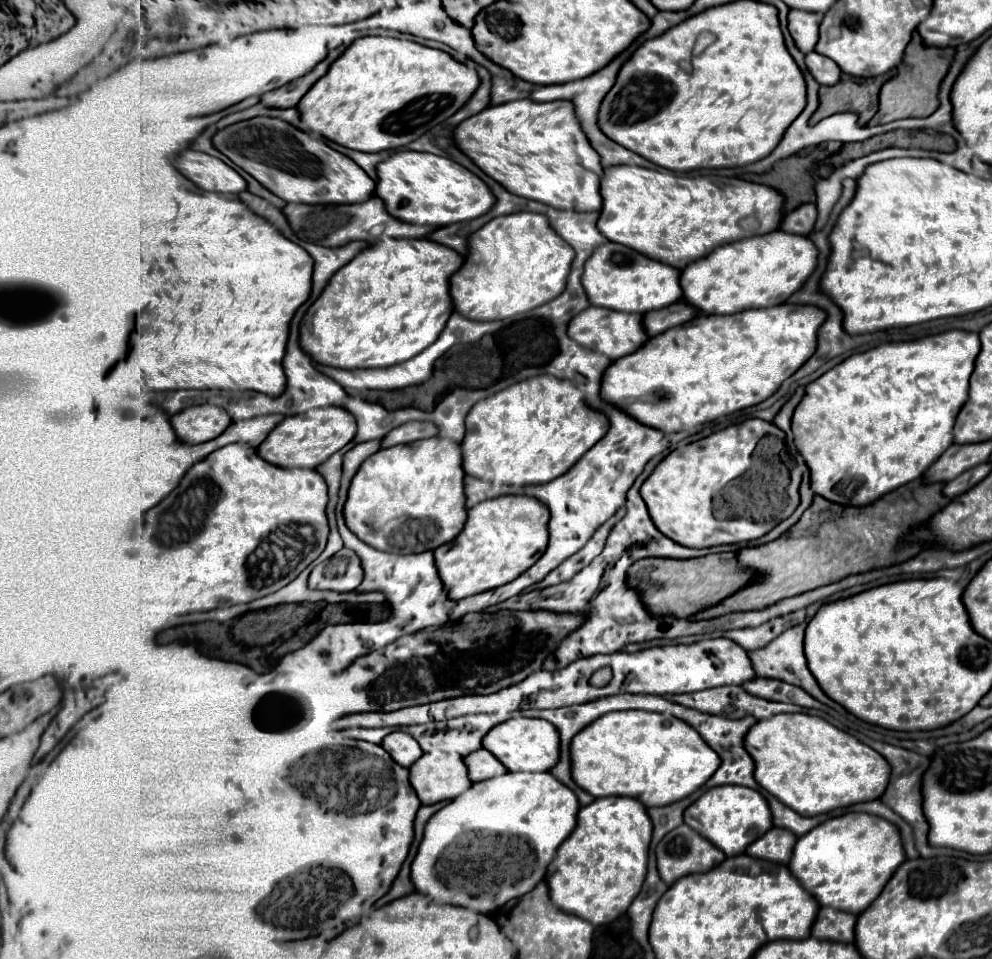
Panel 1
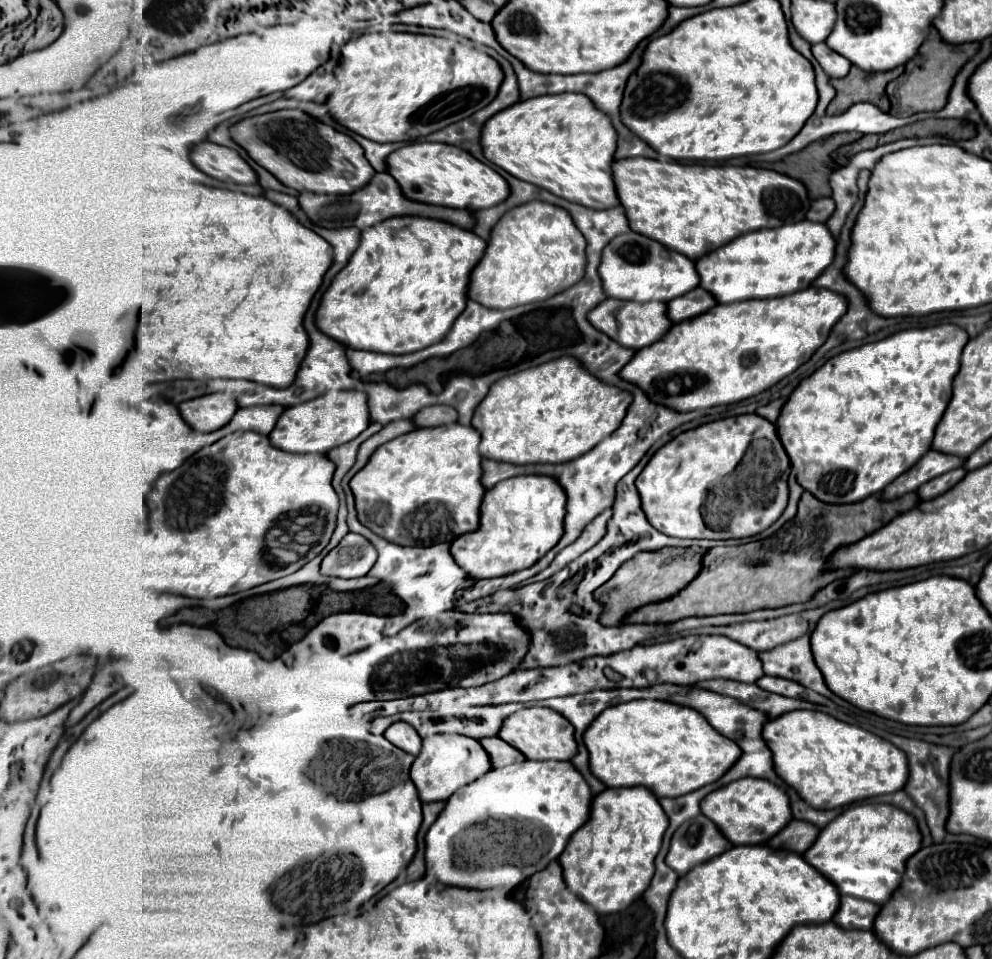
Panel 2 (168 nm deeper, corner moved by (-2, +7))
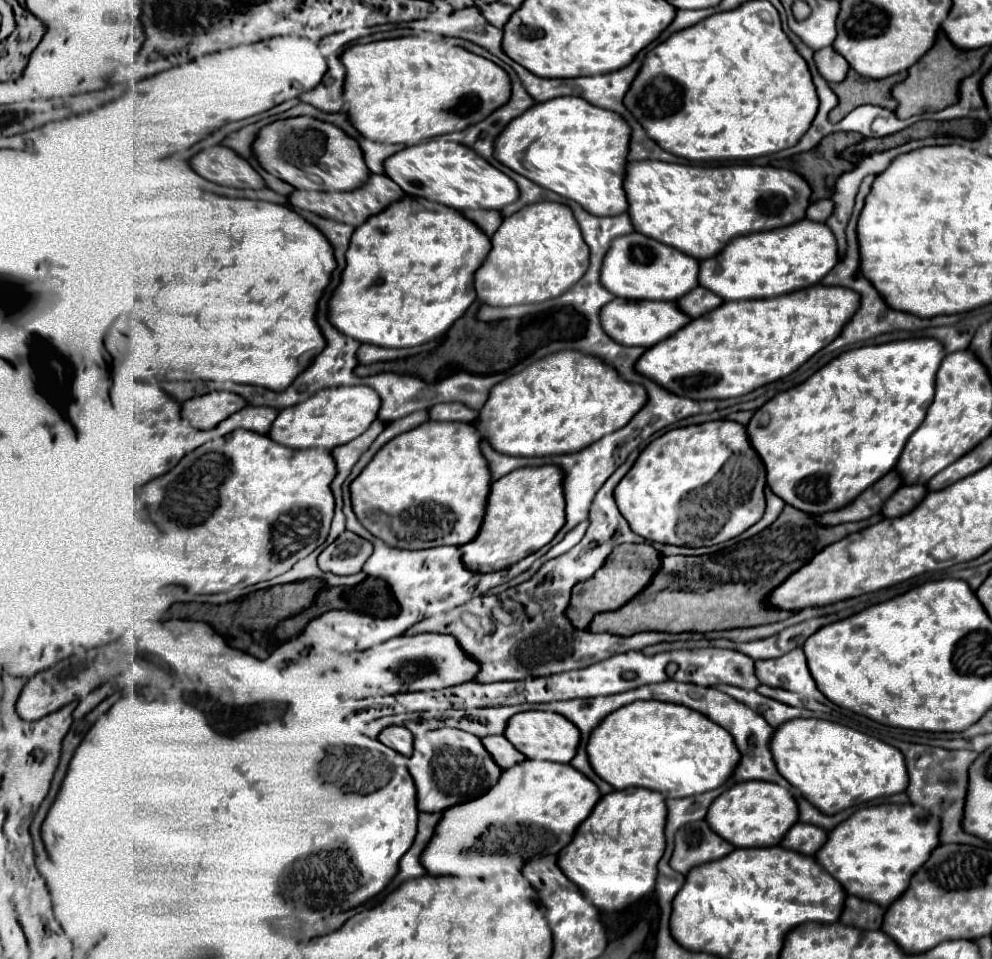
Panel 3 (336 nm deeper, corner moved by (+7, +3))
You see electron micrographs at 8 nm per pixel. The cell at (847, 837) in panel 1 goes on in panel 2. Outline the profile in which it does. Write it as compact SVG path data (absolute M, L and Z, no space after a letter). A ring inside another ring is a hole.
M862 803L850 807L830 821L804 859L830 879L842 895L884 905L902 881L906 861L922 847L922 833L916 819L888 803Z

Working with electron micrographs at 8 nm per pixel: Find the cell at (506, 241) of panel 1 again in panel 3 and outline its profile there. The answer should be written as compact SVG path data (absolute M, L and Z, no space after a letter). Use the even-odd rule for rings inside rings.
M531 203L511 217L491 237L491 251L475 271L477 301L491 307L541 303L571 289L589 267L589 247L581 243L579 225L567 205Z

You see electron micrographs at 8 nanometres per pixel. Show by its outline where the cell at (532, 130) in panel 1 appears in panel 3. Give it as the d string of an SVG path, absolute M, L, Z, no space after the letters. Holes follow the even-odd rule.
M557 97L545 103L535 103L523 115L511 119L493 143L493 157L511 171L537 183L539 187L579 203L587 213L617 215L627 211L623 175L627 163L625 157L629 147L629 133L629 125L617 113L593 107L581 97Z

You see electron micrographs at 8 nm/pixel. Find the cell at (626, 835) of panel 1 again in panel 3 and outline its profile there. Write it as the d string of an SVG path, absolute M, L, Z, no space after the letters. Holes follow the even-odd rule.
M629 787L625 791L613 791L603 795L589 817L579 825L575 839L559 853L557 865L563 869L565 877L579 887L583 897L603 911L625 909L633 901L653 891L657 877L657 861L665 851L665 797L657 791L647 791L641 787Z

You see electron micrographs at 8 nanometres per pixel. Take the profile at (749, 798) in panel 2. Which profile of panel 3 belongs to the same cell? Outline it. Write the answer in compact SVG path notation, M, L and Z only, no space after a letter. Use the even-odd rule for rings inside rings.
M743 781L721 793L711 803L705 819L733 847L771 847L779 845L787 829L797 823L797 815L797 803L785 787L767 781Z

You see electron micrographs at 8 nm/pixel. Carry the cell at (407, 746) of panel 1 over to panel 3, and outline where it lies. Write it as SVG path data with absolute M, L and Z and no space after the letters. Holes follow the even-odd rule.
M385 727L379 733L379 741L391 749L395 749L397 753L409 757L413 753L413 735L409 729L405 727Z

